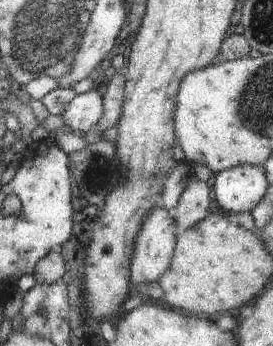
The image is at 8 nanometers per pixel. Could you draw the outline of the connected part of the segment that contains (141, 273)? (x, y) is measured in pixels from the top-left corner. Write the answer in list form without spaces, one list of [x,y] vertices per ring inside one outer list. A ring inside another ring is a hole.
[[[153,207],[145,221],[141,223],[141,231],[135,237],[133,243],[133,253],[129,261],[130,276],[129,281],[131,289],[141,286],[142,283],[153,283],[159,281],[159,277],[169,269],[169,261],[175,250],[176,237],[179,231],[172,217],[172,212],[164,207]]]

